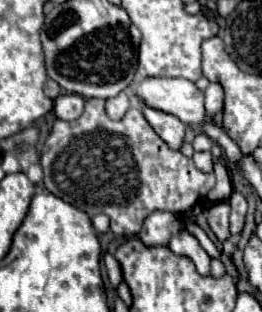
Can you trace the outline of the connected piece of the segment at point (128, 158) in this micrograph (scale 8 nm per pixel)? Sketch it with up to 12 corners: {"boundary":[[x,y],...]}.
{"boundary":[[100,98],[56,120],[44,186],[132,238],[182,216],[214,174]]}

